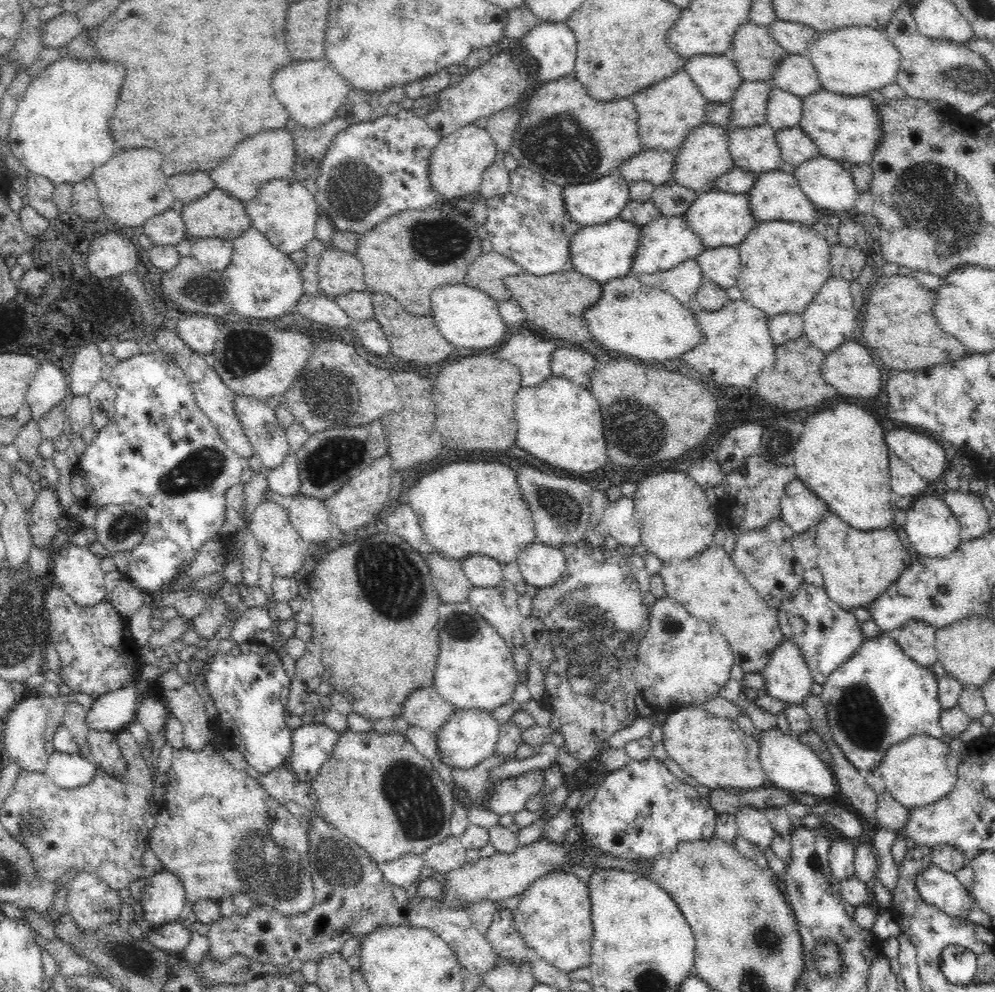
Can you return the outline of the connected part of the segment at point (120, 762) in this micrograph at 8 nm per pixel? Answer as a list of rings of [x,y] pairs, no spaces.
[[[90,730],[90,759],[92,763],[109,775],[121,777],[126,772],[128,762],[120,752],[115,733],[110,731]]]

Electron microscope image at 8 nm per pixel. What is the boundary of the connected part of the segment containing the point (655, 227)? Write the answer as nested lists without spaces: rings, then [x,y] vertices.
[[[684,215],[660,216],[640,227],[640,236],[633,258],[631,274],[652,274],[670,270],[686,259],[695,259],[704,252],[700,237],[694,234]]]

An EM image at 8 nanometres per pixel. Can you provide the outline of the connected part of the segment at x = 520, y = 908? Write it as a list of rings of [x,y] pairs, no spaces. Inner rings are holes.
[[[548,873],[537,878],[521,895],[512,911],[514,928],[534,957],[570,973],[591,964],[593,924],[587,884],[572,873]]]

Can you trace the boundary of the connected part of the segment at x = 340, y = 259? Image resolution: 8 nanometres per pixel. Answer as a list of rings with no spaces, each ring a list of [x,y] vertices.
[[[337,248],[322,251],[318,266],[318,286],[327,297],[366,290],[363,264],[355,254]]]

